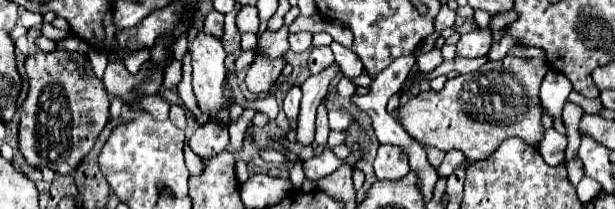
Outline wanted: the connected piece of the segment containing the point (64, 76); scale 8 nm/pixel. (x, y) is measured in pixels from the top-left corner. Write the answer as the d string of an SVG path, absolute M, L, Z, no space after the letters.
M52 51L36 53L26 61L26 73L30 79L28 97L20 113L20 151L26 157L26 163L32 167L50 167L62 175L70 173L80 165L82 157L92 149L96 137L110 121L110 95L106 93L102 81L94 75L88 55L70 53L70 51Z

